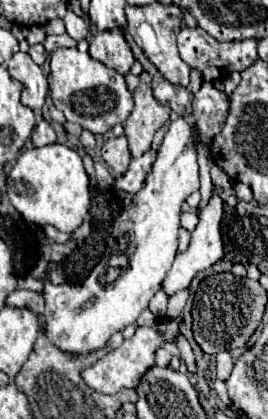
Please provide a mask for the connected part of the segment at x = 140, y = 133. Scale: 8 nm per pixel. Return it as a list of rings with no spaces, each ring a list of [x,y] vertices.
[[[149,73],[139,75],[139,85],[133,93],[135,109],[123,123],[125,135],[129,139],[129,151],[133,157],[141,157],[151,149],[151,141],[155,131],[169,119],[171,109],[161,105],[151,93],[151,77]]]

